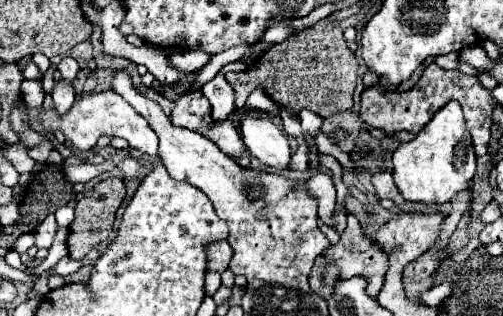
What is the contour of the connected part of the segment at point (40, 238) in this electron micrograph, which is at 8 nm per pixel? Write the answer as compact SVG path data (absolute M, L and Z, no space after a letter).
M47 215L47 217L43 219L43 223L39 225L39 229L37 229L37 241L35 241L35 245L49 249L51 243L53 243L53 235L57 233L57 229L59 229L59 227L57 227L57 223L55 223L55 217L53 217L53 215Z

